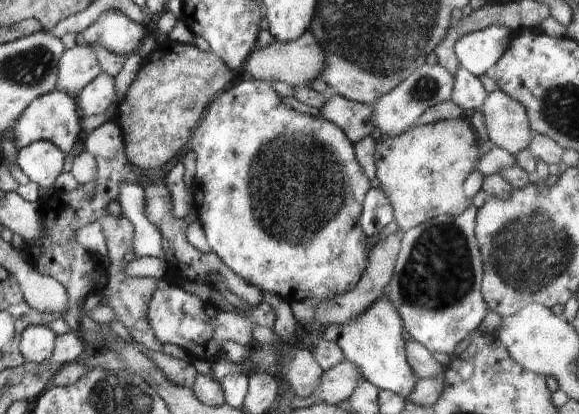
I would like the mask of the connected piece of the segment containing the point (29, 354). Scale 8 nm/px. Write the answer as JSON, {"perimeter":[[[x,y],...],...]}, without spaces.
{"perimeter":[[[28,326],[21,333],[19,350],[26,361],[42,364],[53,354],[57,335],[48,328],[42,326]]]}

